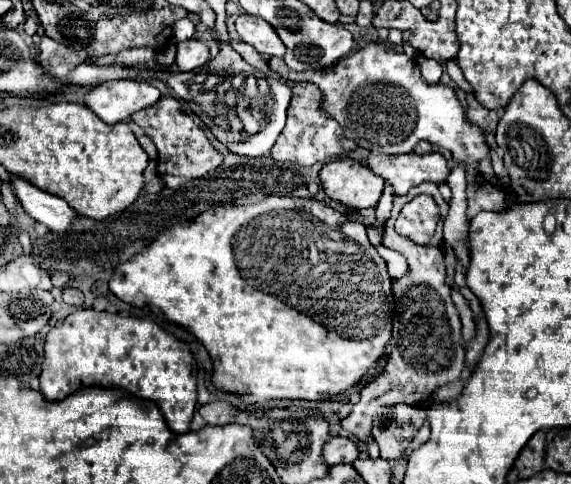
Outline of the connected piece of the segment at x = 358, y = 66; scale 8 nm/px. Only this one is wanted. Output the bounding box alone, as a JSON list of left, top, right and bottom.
[270,43,506,219]

